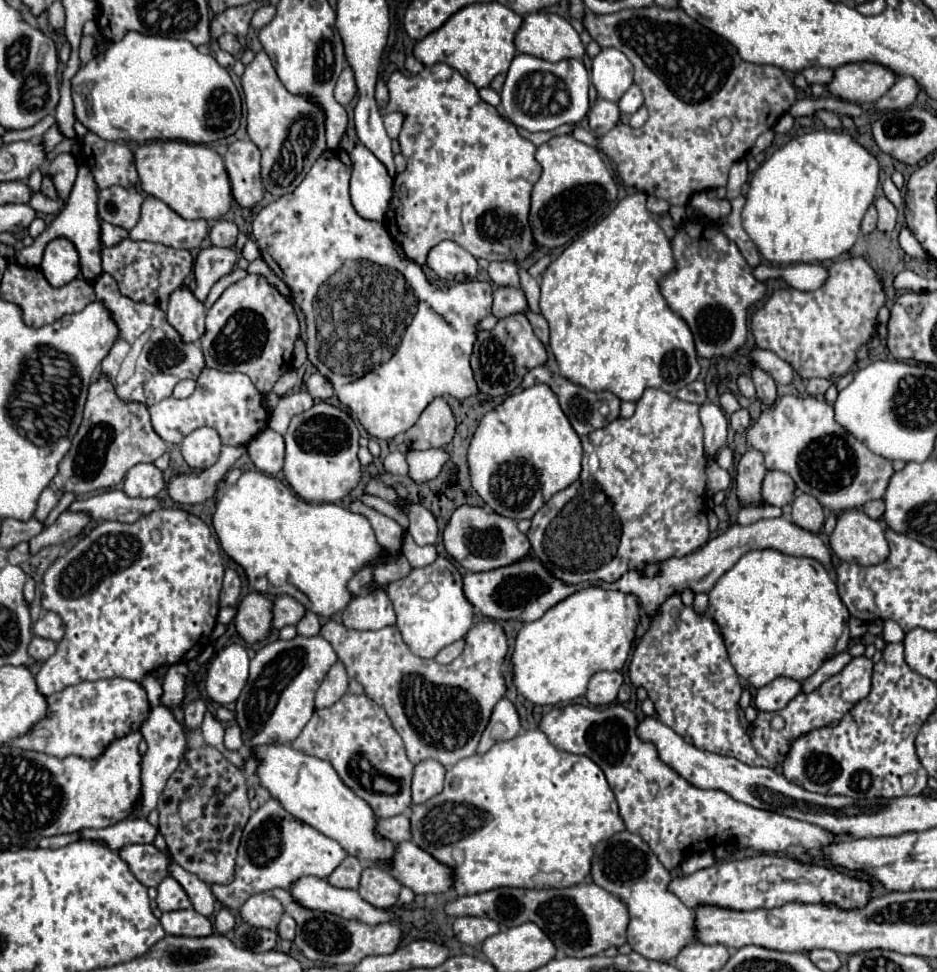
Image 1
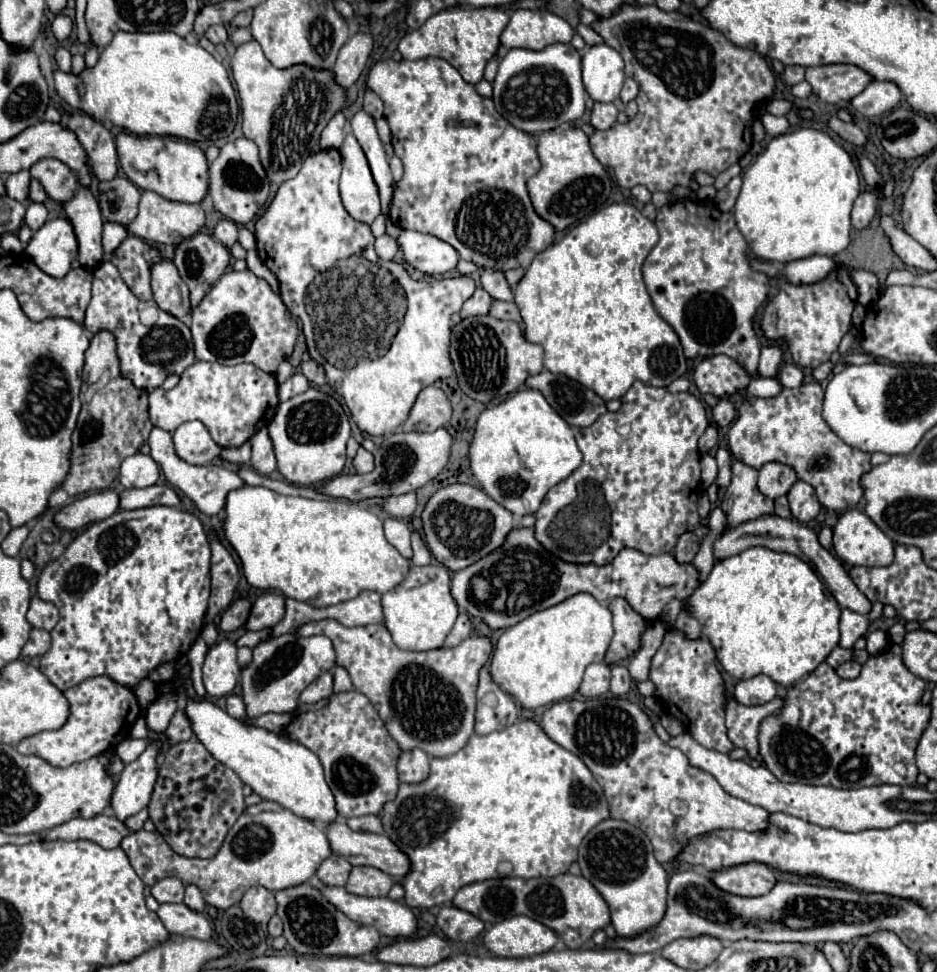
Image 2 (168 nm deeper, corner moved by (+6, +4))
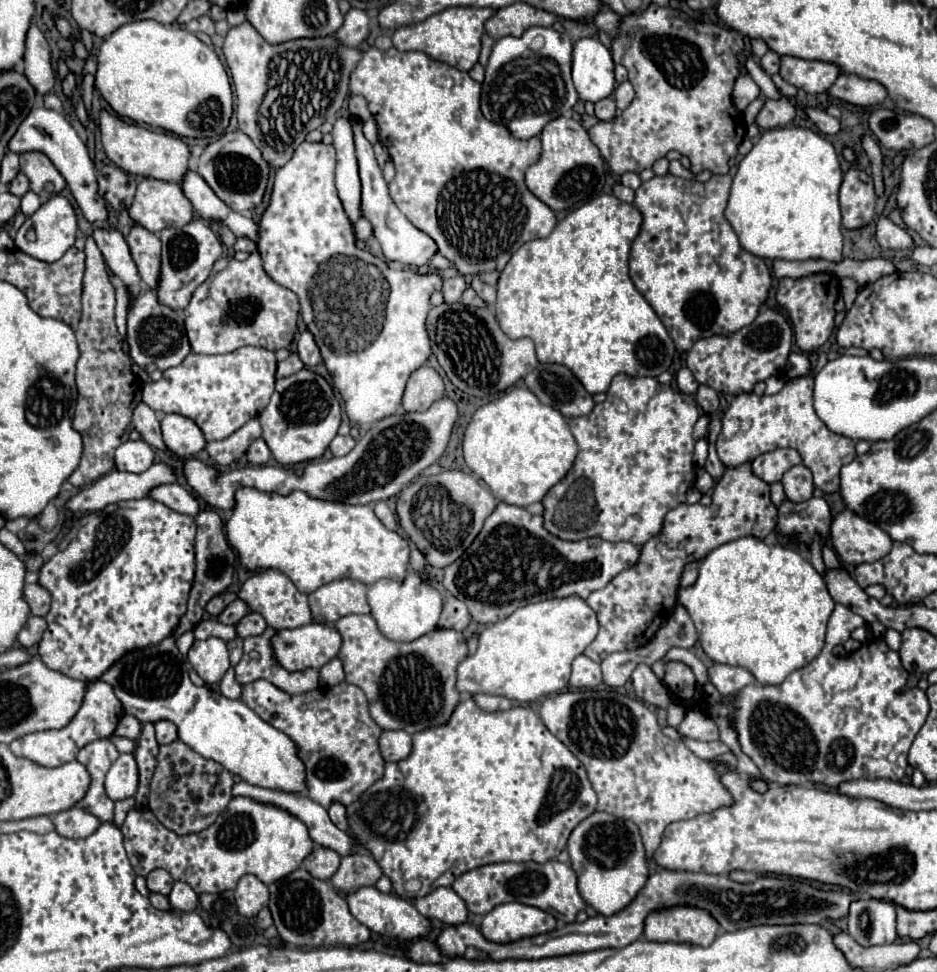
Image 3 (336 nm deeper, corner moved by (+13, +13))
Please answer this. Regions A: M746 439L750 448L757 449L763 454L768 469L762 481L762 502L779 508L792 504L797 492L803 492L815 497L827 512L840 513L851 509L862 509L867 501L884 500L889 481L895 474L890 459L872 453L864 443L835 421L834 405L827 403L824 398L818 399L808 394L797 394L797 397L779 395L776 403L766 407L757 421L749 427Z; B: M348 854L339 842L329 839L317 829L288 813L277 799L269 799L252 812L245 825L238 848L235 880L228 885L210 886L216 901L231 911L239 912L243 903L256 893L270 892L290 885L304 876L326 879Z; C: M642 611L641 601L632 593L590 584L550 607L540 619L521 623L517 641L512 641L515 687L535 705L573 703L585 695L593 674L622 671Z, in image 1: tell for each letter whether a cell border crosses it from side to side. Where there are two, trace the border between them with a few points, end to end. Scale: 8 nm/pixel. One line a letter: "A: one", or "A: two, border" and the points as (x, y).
A: two, border (768, 471), (770, 469), (784, 471), (792, 479), (797, 491)
B: one
C: one

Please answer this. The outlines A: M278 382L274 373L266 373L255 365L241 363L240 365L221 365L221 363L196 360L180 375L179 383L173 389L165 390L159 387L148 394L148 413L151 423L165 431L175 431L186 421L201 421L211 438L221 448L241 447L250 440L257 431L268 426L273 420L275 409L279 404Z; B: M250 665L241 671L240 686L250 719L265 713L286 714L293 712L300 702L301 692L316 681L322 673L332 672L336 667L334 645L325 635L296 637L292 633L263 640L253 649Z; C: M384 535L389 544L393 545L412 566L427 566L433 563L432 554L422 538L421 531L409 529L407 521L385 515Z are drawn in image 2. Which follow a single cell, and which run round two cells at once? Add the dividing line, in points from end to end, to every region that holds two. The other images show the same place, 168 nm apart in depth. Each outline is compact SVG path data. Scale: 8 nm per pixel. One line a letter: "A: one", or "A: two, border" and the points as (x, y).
A: one
B: one
C: two, border (413, 530), (409, 537), (411, 542), (410, 559)

